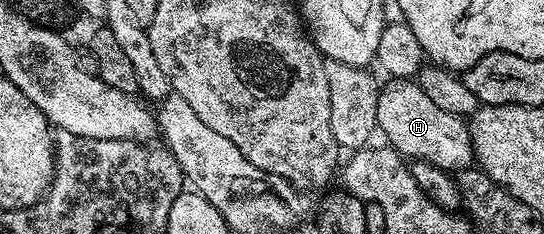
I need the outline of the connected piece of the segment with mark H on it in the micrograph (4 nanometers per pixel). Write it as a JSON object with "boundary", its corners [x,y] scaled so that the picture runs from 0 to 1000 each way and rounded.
{"boundary":[[[715,338],[708,350],[699,368],[693,551],[715,598],[710,603],[713,632],[728,637],[746,679],[783,688],[829,744],[871,701],[869,598],[849,504],[822,491],[822,474],[792,440],[792,419],[767,368],[765,342]]]}

